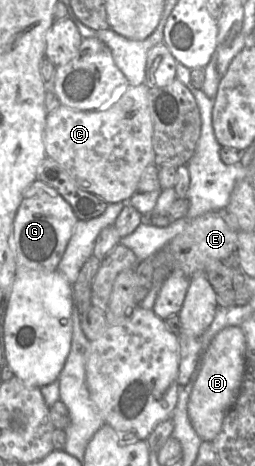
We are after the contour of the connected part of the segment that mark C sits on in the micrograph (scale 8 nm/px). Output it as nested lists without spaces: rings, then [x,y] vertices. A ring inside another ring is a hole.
[[[144,83],[128,84],[112,103],[90,111],[60,105],[46,115],[43,133],[46,155],[57,161],[77,186],[106,203],[128,201],[137,192],[145,168],[155,162],[149,91]]]

